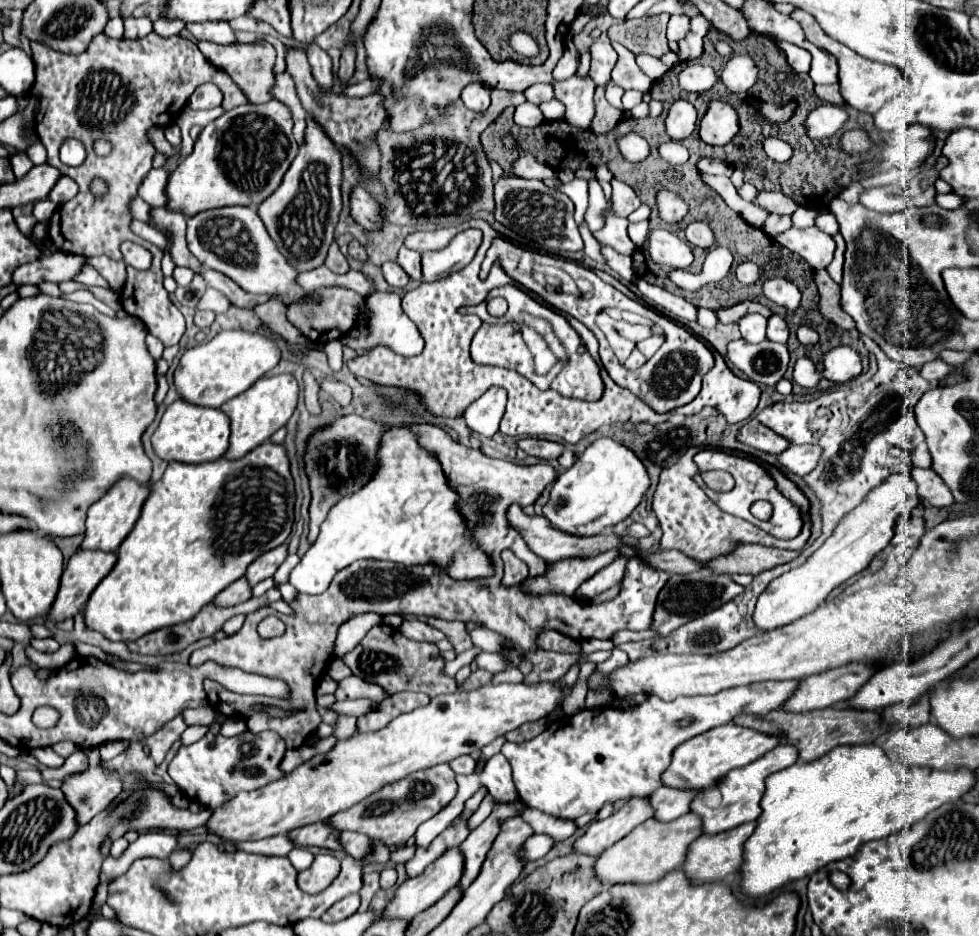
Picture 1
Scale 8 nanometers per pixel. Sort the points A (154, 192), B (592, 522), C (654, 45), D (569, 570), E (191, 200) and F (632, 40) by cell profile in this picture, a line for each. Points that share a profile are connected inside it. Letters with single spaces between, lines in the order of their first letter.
A
B
C F
D
E

